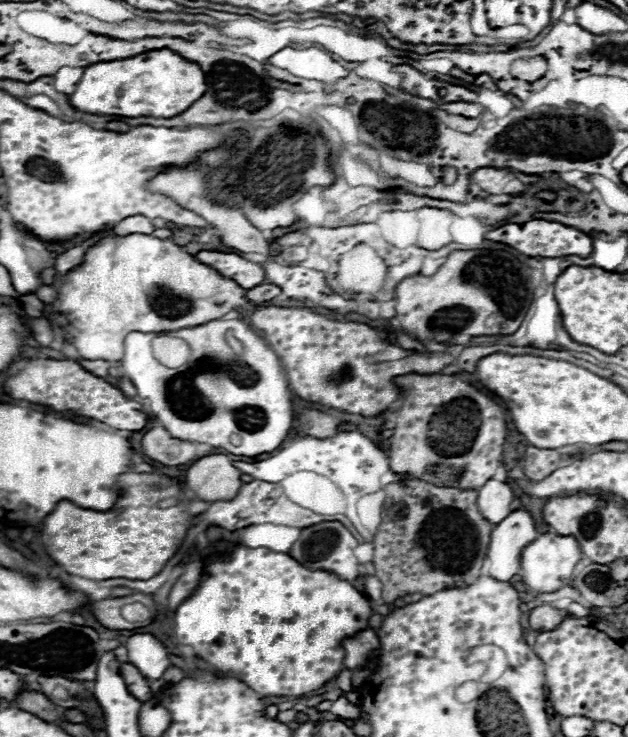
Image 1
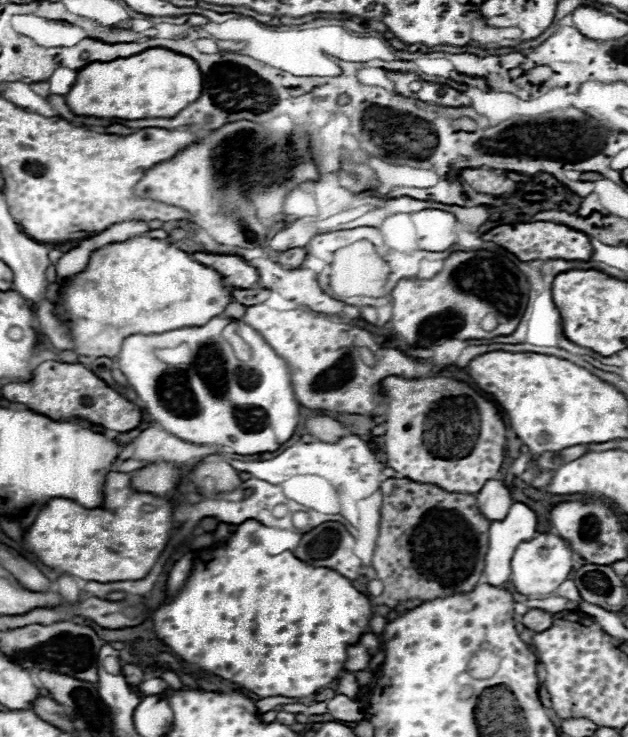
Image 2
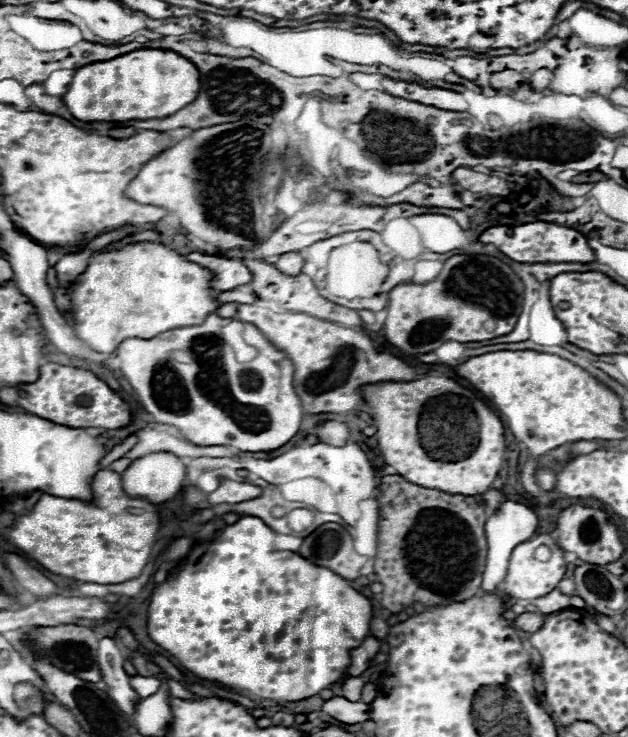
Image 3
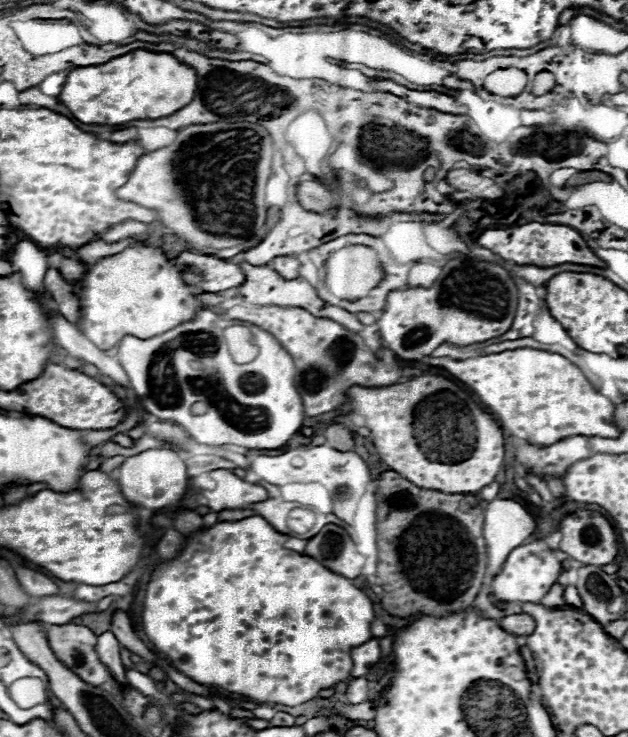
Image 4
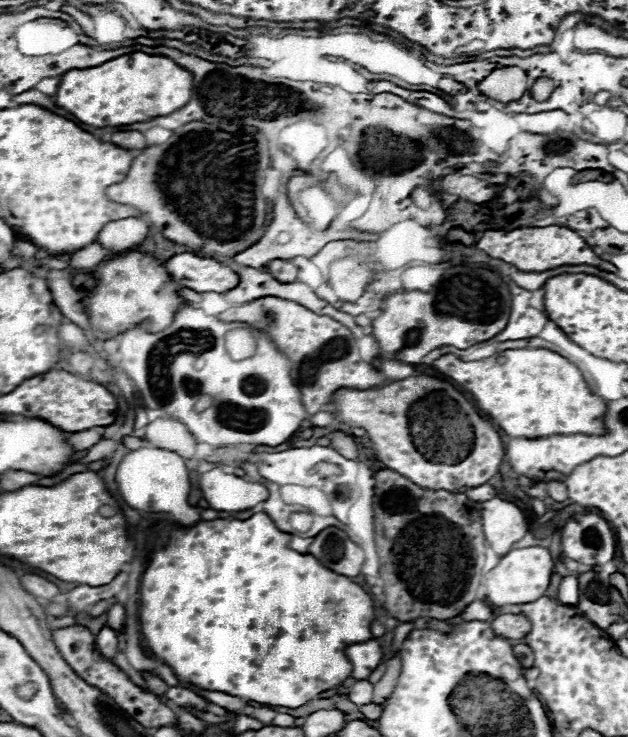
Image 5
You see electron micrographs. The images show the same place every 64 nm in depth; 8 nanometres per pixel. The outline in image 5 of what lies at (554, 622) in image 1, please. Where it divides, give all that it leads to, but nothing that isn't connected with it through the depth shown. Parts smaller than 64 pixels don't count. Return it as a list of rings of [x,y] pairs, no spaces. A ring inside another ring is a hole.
[[[502,614],[496,616],[490,624],[498,636],[504,636],[508,640],[520,640],[530,632],[530,620],[522,614]]]

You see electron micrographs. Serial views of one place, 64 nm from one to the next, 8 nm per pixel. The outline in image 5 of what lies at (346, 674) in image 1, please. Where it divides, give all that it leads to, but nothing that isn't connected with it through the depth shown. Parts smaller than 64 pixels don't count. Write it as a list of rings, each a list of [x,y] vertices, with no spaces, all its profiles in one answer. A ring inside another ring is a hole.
[[[358,680],[358,682],[350,688],[350,692],[348,692],[350,702],[354,702],[354,704],[358,704],[358,706],[364,706],[364,704],[374,702],[372,696],[374,696],[374,684],[370,684],[368,680]]]

